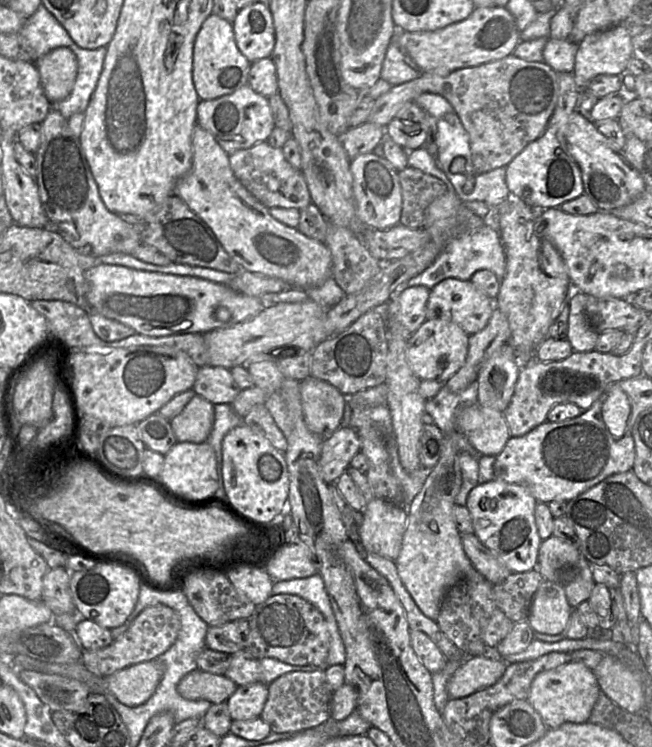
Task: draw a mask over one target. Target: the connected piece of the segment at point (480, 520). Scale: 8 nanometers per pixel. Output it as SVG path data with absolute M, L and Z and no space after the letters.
M496 478L478 483L468 494L465 506L472 518L474 535L511 573L536 569L541 543L534 517L536 504L525 485Z

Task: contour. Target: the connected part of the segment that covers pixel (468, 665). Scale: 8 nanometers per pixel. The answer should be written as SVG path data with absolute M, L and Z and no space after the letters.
M476 656L467 658L454 672L448 683L448 695L450 699L460 699L494 685L505 673L506 664L502 660Z

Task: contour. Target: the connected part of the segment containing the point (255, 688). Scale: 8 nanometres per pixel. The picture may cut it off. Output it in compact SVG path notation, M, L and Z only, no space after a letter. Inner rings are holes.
M262 682L238 686L226 701L232 720L251 720L260 717L267 697L268 685Z

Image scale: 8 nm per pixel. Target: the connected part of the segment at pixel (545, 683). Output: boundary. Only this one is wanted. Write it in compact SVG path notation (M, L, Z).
M568 662L537 674L531 683L527 701L540 715L545 726L548 729L555 729L564 723L588 722L600 691L592 670L582 663Z

